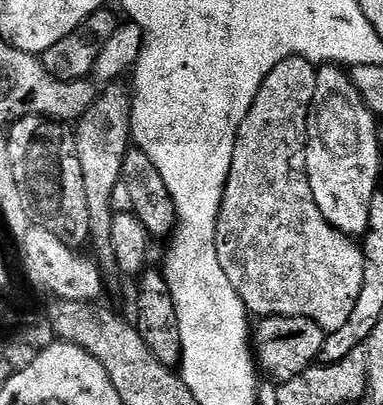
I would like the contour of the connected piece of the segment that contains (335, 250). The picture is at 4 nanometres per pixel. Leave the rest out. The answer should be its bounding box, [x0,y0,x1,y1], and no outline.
[217,58,365,332]

